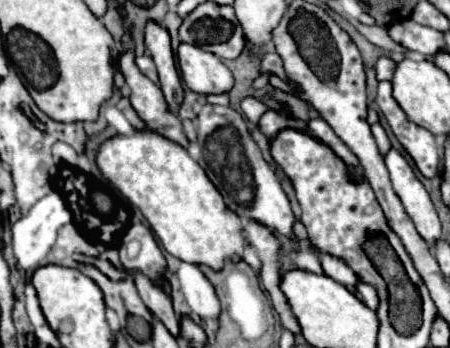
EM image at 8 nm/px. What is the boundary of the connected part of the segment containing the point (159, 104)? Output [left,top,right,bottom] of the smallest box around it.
[121,38,189,148]

